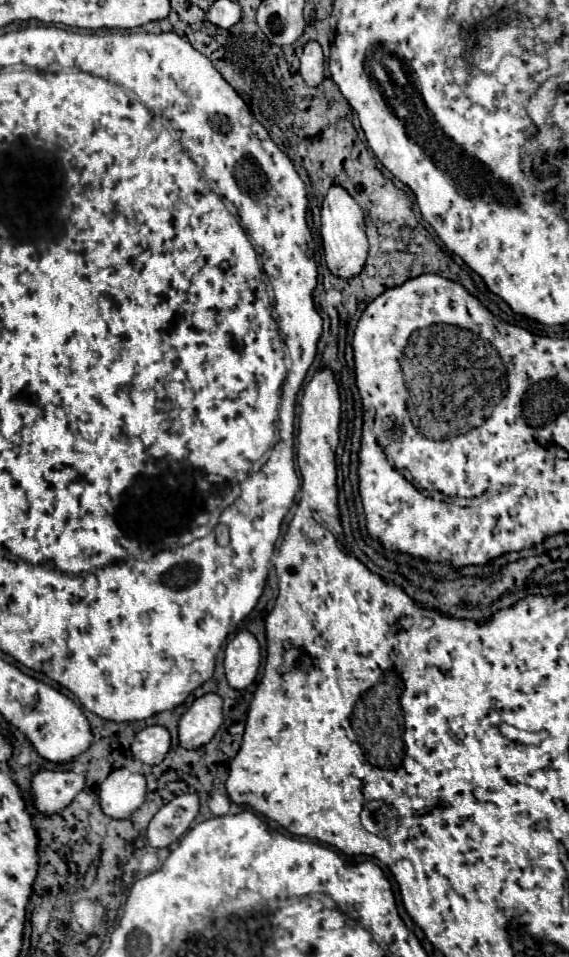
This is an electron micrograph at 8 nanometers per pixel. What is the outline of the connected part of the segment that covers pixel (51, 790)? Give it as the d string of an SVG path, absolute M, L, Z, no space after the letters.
M41 770L33 778L35 806L43 814L55 814L67 808L85 788L85 774L63 770Z

